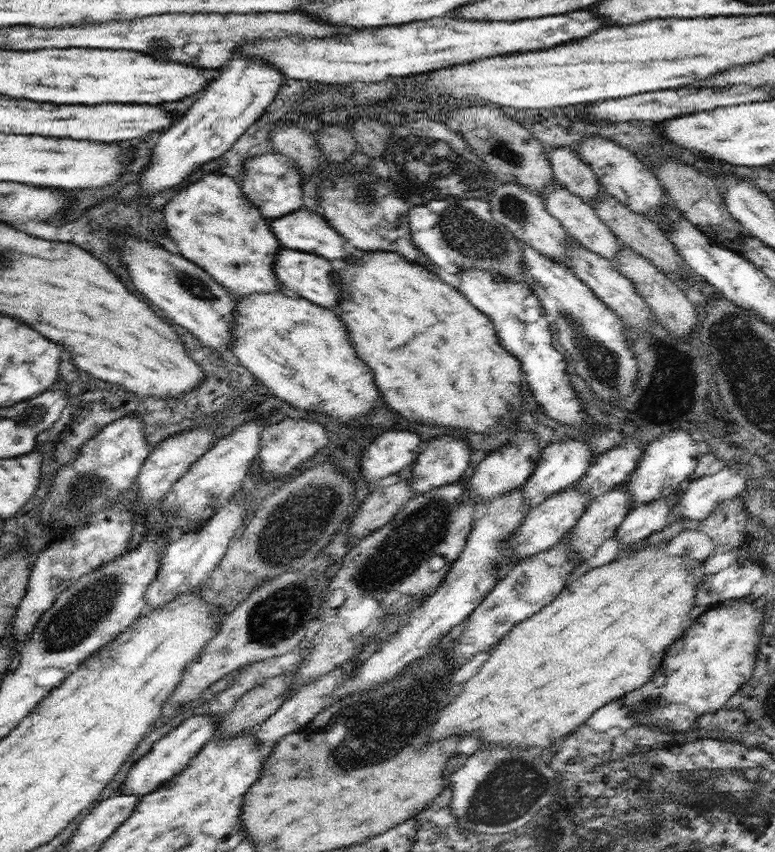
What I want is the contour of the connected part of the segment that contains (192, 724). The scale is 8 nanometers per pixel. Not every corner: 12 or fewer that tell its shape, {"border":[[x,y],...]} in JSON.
{"border":[[194,715],[134,763],[120,794],[142,797],[181,775],[218,718]]}

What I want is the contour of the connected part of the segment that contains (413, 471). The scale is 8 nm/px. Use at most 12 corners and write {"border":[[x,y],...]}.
{"border":[[440,436],[406,473],[424,494],[467,477],[468,442]]}

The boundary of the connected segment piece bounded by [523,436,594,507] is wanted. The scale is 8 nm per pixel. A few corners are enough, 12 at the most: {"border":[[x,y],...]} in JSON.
{"border":[[571,438],[542,446],[523,484],[532,507],[578,483],[594,462]]}

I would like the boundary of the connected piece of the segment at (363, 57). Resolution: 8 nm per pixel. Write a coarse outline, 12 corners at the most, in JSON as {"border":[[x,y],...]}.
{"border":[[590,10],[428,20],[336,38],[254,40],[283,76],[380,82],[552,48],[604,26]]}

